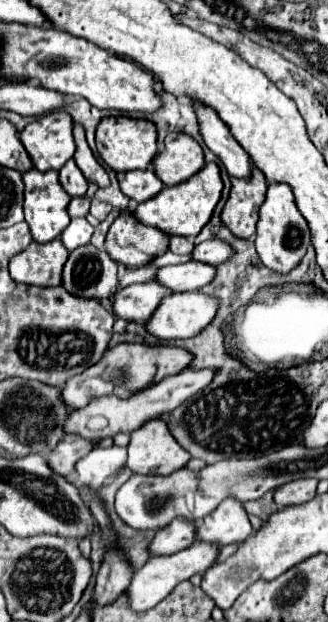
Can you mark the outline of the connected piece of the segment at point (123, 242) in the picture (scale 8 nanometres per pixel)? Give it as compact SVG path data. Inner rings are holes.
M120 215L106 235L106 251L124 267L144 267L168 251L168 241L166 233L134 221L132 215Z

